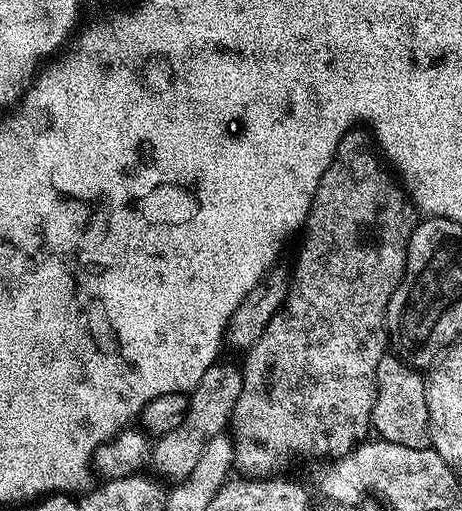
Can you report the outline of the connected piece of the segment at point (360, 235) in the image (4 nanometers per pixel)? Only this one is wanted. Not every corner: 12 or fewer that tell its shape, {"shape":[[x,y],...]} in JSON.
{"shape":[[352,126],[241,360],[240,473],[368,439],[414,200]]}

